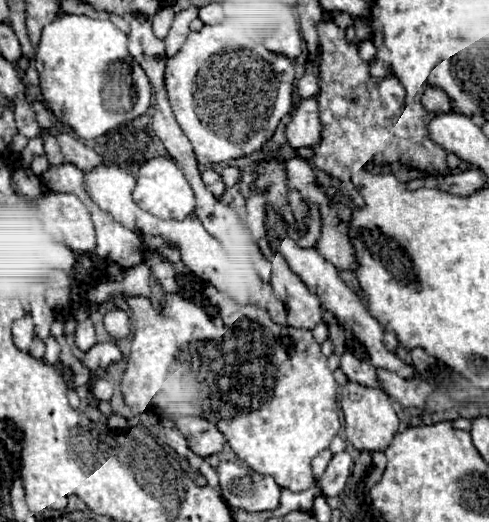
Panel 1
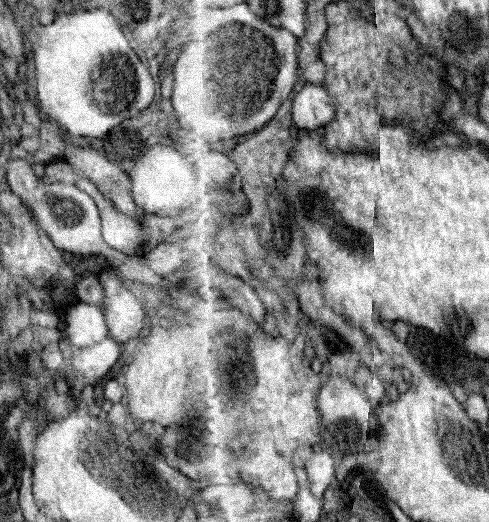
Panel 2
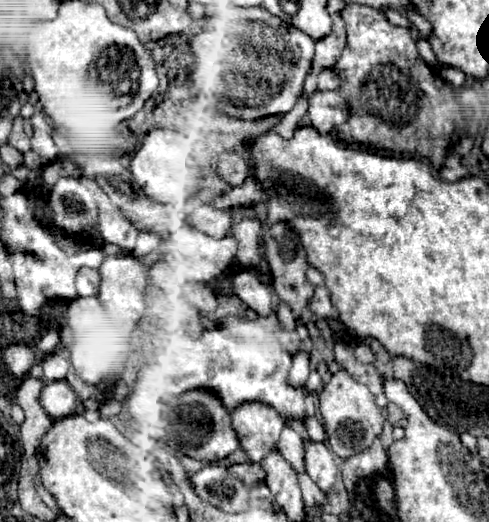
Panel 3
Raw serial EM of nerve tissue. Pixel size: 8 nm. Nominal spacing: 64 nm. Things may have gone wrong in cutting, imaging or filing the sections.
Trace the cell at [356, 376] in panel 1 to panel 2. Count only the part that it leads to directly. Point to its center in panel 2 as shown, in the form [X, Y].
[345, 364]

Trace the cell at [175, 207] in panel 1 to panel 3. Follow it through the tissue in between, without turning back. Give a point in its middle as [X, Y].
[169, 168]

